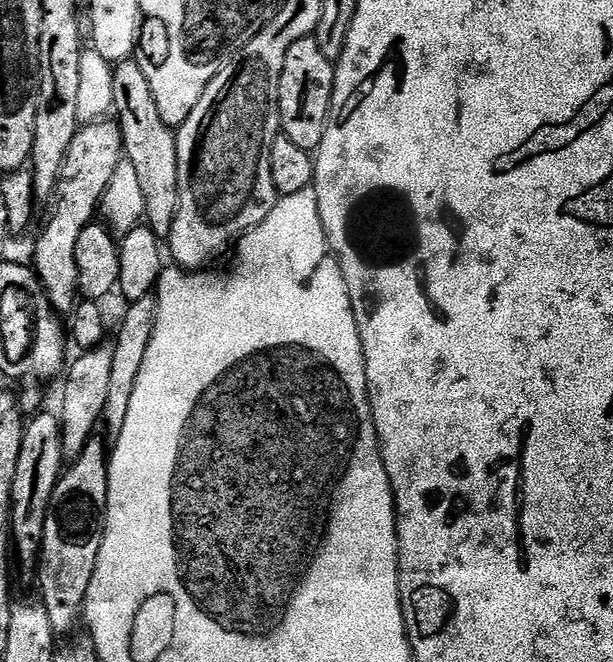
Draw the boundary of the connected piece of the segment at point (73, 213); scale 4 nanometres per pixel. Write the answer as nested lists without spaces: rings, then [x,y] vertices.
[[[112,118],[85,123],[76,131],[70,148],[66,150],[62,174],[58,178],[54,203],[51,205],[52,217],[45,222],[36,240],[36,253],[31,260],[36,277],[57,313],[71,313],[78,303],[78,238],[82,230],[97,219],[104,191],[110,186],[110,178],[114,178],[114,170],[118,170],[123,156],[124,142],[120,127]]]

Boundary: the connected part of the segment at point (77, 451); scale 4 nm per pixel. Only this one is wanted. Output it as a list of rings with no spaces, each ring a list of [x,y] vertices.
[[[105,342],[97,348],[89,348],[79,353],[76,361],[66,368],[68,381],[64,384],[64,401],[58,407],[62,446],[69,461],[77,460],[88,440],[93,439],[92,430],[103,421],[106,397],[110,390],[110,362],[114,362],[111,343]]]

